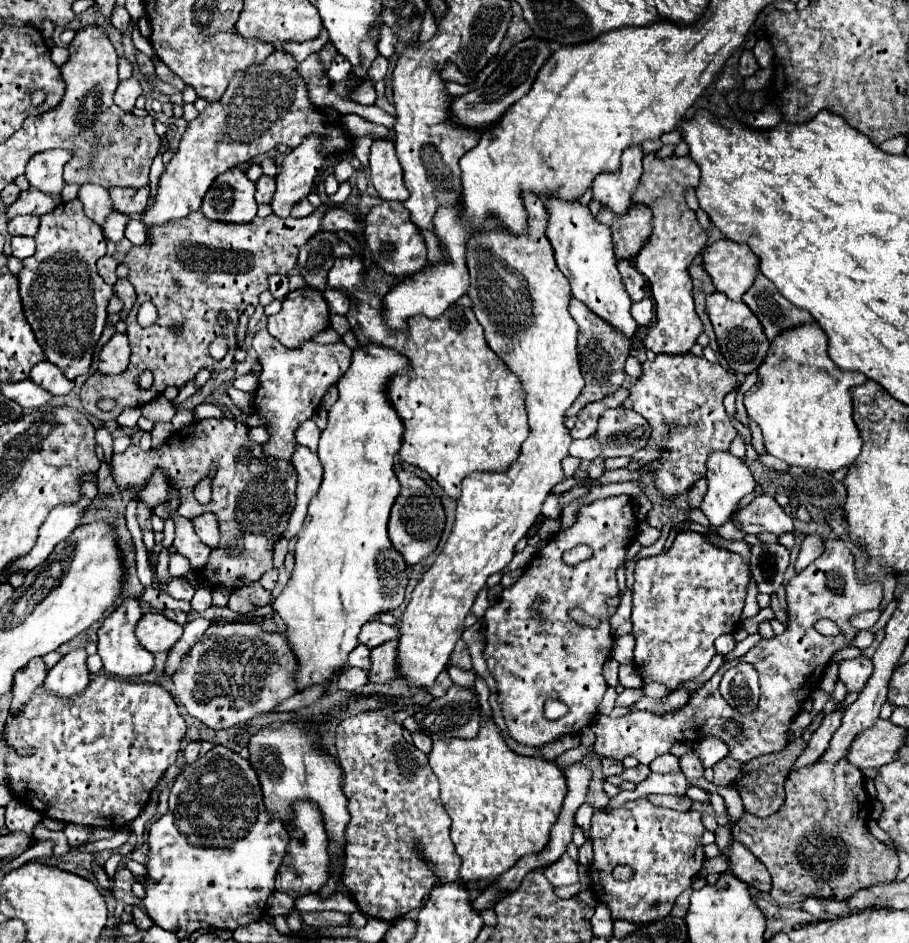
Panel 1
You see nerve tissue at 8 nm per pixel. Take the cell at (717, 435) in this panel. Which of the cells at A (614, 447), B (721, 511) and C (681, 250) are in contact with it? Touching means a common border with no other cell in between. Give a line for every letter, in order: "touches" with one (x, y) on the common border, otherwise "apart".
A: touches (648, 439)
B: touches (710, 455)
C: touches (673, 353)

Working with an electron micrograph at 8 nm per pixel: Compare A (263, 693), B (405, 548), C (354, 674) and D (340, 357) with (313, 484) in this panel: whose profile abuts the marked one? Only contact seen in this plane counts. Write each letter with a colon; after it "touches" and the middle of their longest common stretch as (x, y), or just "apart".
A: apart
B: apart
C: apart
D: touches (292, 453)

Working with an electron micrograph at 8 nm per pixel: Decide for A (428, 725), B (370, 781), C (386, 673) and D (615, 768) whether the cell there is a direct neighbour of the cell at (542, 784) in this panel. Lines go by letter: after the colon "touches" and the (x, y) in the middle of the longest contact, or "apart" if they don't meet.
A: touches (460, 737)
B: touches (447, 815)
C: apart
D: apart

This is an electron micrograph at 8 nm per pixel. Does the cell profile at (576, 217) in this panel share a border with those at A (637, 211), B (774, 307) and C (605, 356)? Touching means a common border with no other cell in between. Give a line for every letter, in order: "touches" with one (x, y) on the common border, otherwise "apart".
A: touches (611, 236)
B: apart
C: touches (600, 317)

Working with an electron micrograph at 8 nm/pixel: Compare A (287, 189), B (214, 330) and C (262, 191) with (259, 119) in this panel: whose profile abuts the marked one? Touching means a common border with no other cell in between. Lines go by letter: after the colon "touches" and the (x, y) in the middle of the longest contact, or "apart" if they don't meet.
A: touches (321, 144)
B: touches (175, 219)
C: apart

